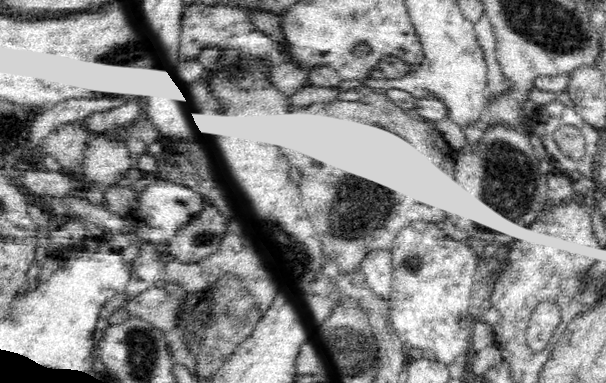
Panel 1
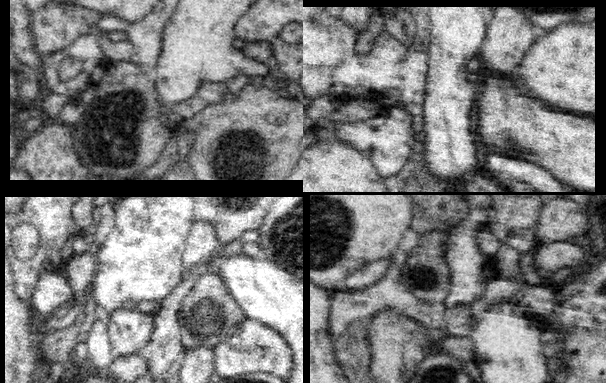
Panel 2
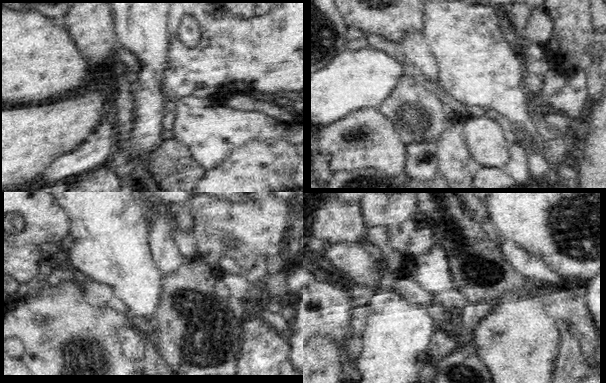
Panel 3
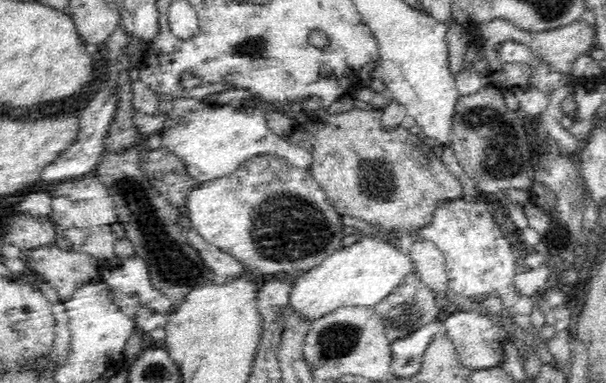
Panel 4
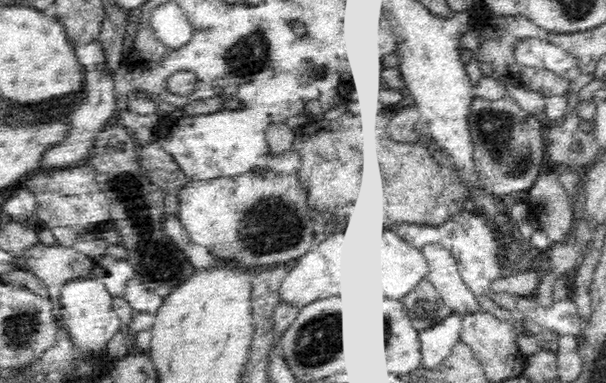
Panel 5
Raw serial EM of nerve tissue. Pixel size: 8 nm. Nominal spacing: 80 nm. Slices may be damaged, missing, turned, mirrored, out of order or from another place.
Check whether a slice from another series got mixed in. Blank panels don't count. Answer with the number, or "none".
none

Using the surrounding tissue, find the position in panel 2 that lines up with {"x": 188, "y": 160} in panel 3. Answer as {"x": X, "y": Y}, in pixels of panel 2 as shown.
{"x": 406, "y": 175}

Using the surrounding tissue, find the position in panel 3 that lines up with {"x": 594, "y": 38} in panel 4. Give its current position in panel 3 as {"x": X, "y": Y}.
{"x": 290, "y": 218}

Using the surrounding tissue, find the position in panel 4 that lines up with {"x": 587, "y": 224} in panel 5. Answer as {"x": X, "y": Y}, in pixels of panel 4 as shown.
{"x": 589, "y": 224}

